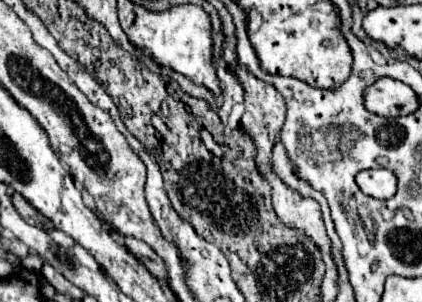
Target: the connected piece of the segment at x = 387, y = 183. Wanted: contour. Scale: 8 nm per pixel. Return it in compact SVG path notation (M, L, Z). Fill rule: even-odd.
M366 169L356 175L358 187L374 199L390 199L396 193L396 177L388 169Z

